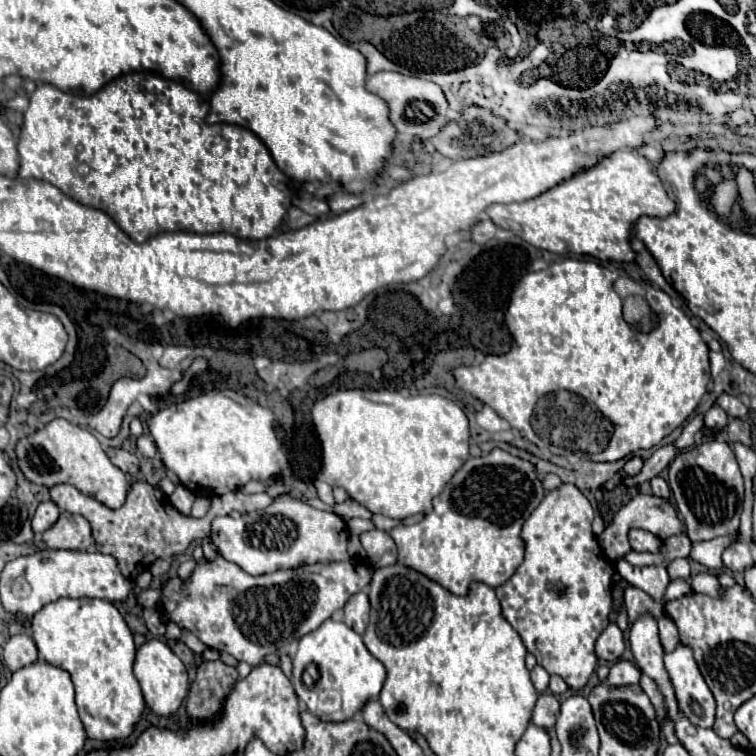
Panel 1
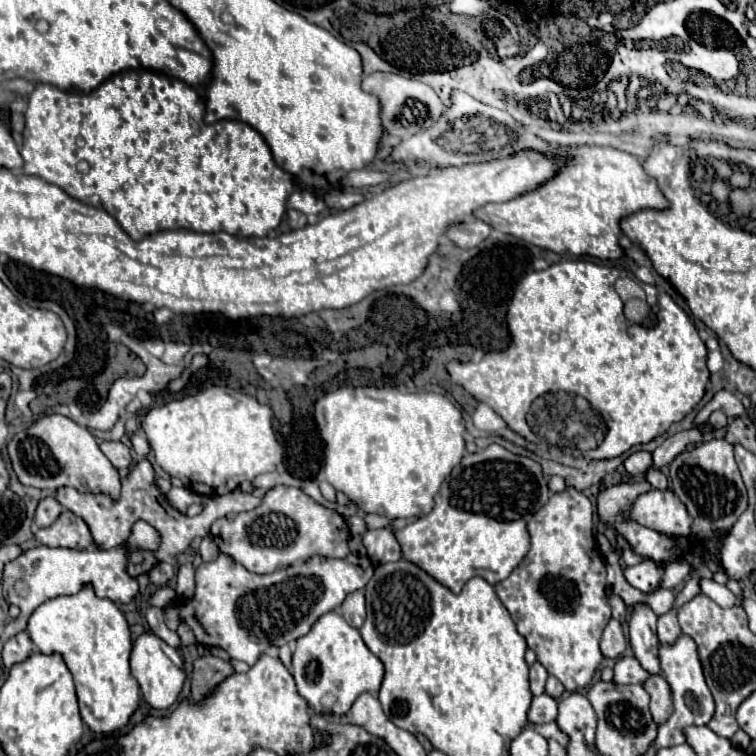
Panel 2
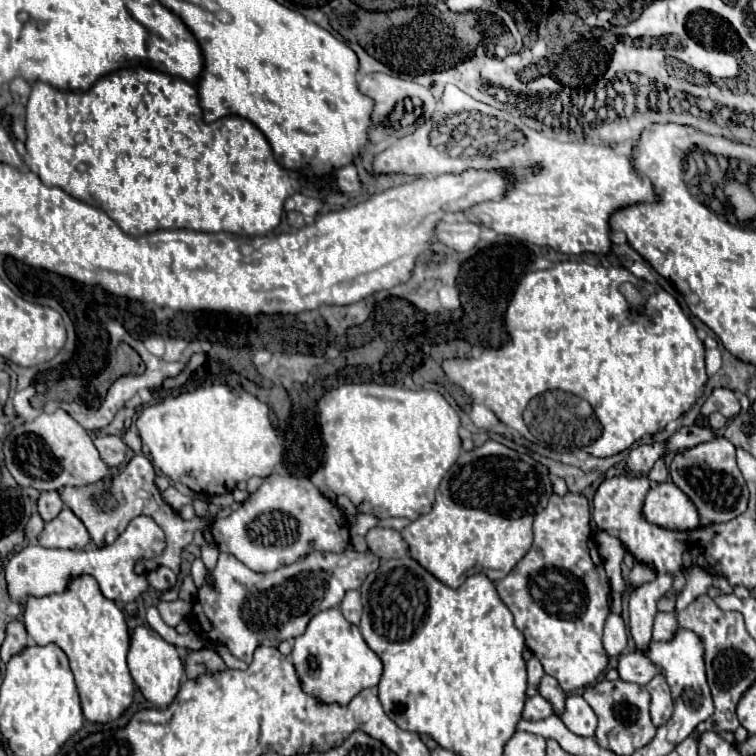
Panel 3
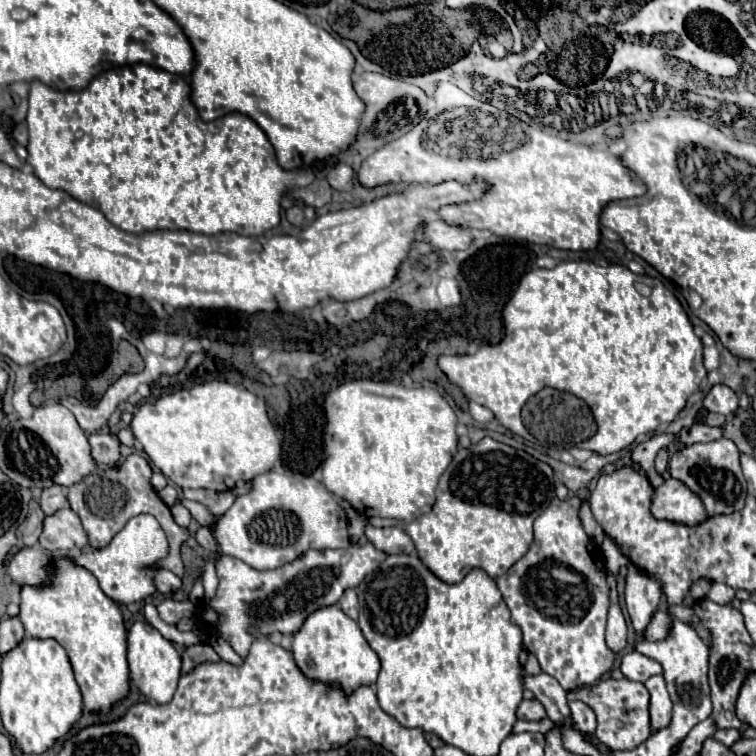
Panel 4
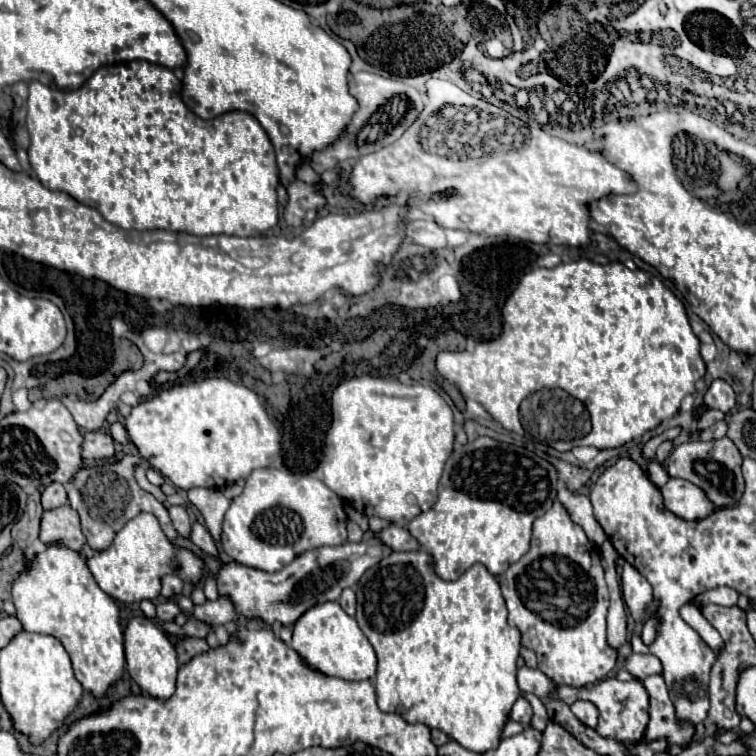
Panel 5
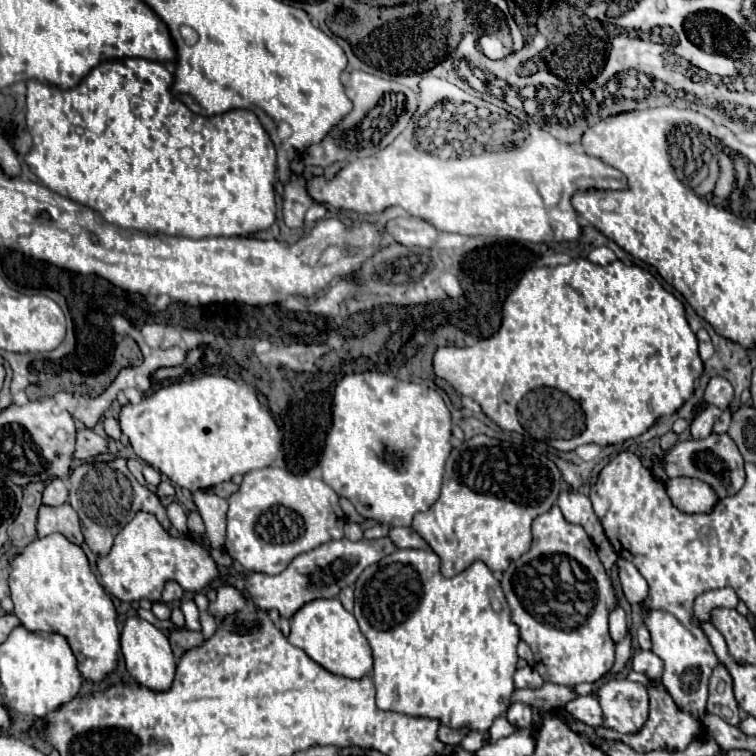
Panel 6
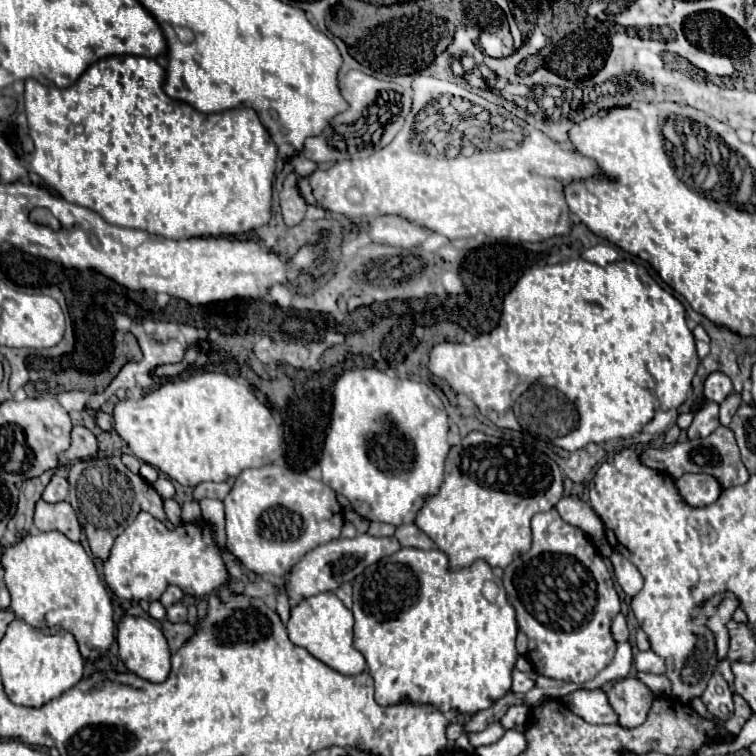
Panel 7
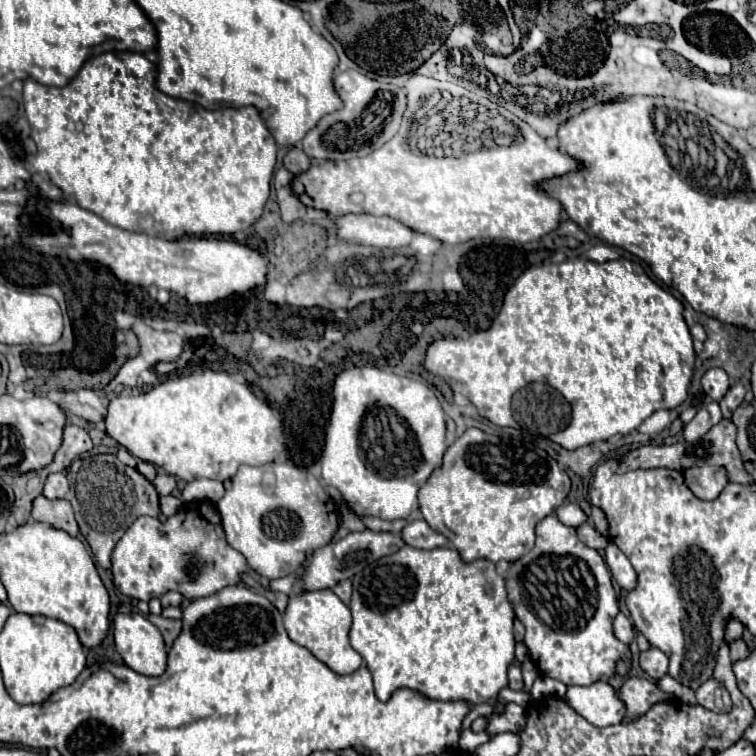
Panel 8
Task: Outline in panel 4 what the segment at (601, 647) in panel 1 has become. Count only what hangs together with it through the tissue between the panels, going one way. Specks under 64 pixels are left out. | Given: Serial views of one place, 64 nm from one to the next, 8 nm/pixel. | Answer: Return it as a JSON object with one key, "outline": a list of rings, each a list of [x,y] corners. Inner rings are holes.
{"outline":[[[608,576],[610,586],[610,612],[608,612],[608,626],[606,626],[606,644],[612,652],[622,652],[626,648],[626,622],[620,610],[617,580],[614,576]]]}

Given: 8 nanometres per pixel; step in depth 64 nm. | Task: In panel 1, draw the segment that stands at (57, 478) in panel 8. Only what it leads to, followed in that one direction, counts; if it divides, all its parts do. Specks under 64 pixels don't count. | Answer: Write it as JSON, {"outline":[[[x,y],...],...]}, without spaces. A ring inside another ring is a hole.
{"outline":[[[52,500],[42,502],[38,506],[34,518],[32,518],[32,530],[34,530],[34,534],[46,532],[50,526],[54,526],[54,522],[58,520],[58,516],[60,516],[60,508]]]}

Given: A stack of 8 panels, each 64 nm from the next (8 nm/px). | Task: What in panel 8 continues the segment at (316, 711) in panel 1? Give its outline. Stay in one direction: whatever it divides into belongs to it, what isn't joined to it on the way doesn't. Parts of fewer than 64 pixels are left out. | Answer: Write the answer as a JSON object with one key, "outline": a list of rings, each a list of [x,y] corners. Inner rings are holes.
{"outline":[[[332,590],[292,594],[284,612],[284,626],[292,642],[306,646],[320,662],[324,662],[336,674],[352,674],[362,666],[362,656],[350,646],[348,638],[352,626],[350,608]]]}

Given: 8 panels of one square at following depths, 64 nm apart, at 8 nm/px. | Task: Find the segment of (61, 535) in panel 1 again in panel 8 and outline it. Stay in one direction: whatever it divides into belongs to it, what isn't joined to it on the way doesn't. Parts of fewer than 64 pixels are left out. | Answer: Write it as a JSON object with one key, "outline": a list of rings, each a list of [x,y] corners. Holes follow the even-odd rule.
{"outline":[[[38,496],[32,506],[32,520],[46,522],[48,526],[64,530],[70,536],[78,536],[78,524],[68,500],[46,500],[44,496]]]}

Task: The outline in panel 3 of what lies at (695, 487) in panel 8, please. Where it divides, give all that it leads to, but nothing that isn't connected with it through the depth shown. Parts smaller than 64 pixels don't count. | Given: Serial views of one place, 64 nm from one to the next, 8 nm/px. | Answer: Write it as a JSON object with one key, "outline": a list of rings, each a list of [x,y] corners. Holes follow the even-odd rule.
{"outline":[[[664,482],[650,488],[642,504],[642,518],[666,530],[686,532],[698,528],[698,512],[694,510],[694,504],[674,482]]]}

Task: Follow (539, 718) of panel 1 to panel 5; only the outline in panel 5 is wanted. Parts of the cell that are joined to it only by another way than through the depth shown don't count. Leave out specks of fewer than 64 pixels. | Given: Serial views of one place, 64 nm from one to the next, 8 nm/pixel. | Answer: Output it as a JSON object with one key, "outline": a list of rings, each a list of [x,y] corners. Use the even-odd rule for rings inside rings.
{"outline":[[[520,696],[516,700],[516,704],[514,704],[512,712],[510,712],[510,720],[522,722],[522,724],[528,724],[532,720],[532,706],[530,706],[530,702],[524,696]]]}

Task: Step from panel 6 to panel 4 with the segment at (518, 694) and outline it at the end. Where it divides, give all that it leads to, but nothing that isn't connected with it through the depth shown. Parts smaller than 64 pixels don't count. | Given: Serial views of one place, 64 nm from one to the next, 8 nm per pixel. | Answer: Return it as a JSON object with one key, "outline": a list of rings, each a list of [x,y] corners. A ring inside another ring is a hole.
{"outline":[[[604,678],[592,686],[568,692],[568,700],[582,700],[586,702],[594,714],[598,716],[598,728],[594,736],[608,746],[610,750],[634,750],[646,738],[652,736],[652,726],[650,726],[650,714],[648,714],[648,700],[650,694],[644,684],[632,682],[632,680],[612,680]]]}

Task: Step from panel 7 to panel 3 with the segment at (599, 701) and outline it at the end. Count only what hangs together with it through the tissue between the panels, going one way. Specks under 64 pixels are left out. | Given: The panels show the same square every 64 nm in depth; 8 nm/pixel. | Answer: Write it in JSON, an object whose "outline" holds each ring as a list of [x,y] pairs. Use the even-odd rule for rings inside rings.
{"outline":[[[580,694],[566,696],[566,708],[560,714],[564,726],[582,738],[592,738],[596,730],[596,714]]]}

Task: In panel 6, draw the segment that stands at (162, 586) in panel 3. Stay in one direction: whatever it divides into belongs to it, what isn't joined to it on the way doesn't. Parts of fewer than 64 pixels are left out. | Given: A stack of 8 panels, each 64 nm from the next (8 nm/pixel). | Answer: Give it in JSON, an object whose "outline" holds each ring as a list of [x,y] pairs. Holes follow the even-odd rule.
{"outline":[[[170,580],[170,582],[166,582],[166,586],[164,586],[164,590],[162,590],[162,602],[166,602],[166,604],[176,604],[176,602],[182,598],[182,594],[184,594],[182,586],[180,586],[178,582]]]}

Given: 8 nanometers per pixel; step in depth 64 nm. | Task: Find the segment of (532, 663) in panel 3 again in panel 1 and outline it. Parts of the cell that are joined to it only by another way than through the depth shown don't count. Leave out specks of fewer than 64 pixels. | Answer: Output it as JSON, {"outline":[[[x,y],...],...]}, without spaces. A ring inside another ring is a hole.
{"outline":[[[534,666],[534,668],[530,670],[530,678],[532,678],[532,684],[536,686],[536,690],[538,690],[540,694],[548,690],[548,678],[550,678],[550,674],[548,674],[542,666]]]}

